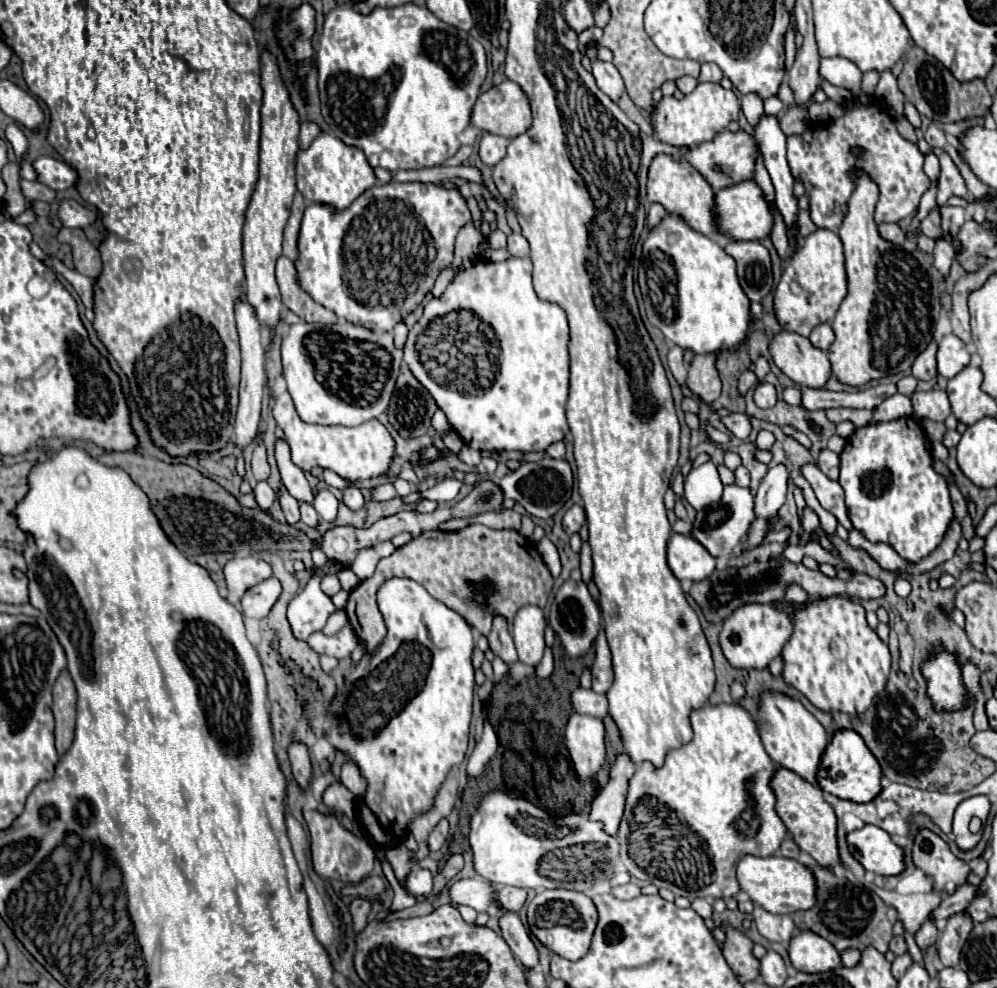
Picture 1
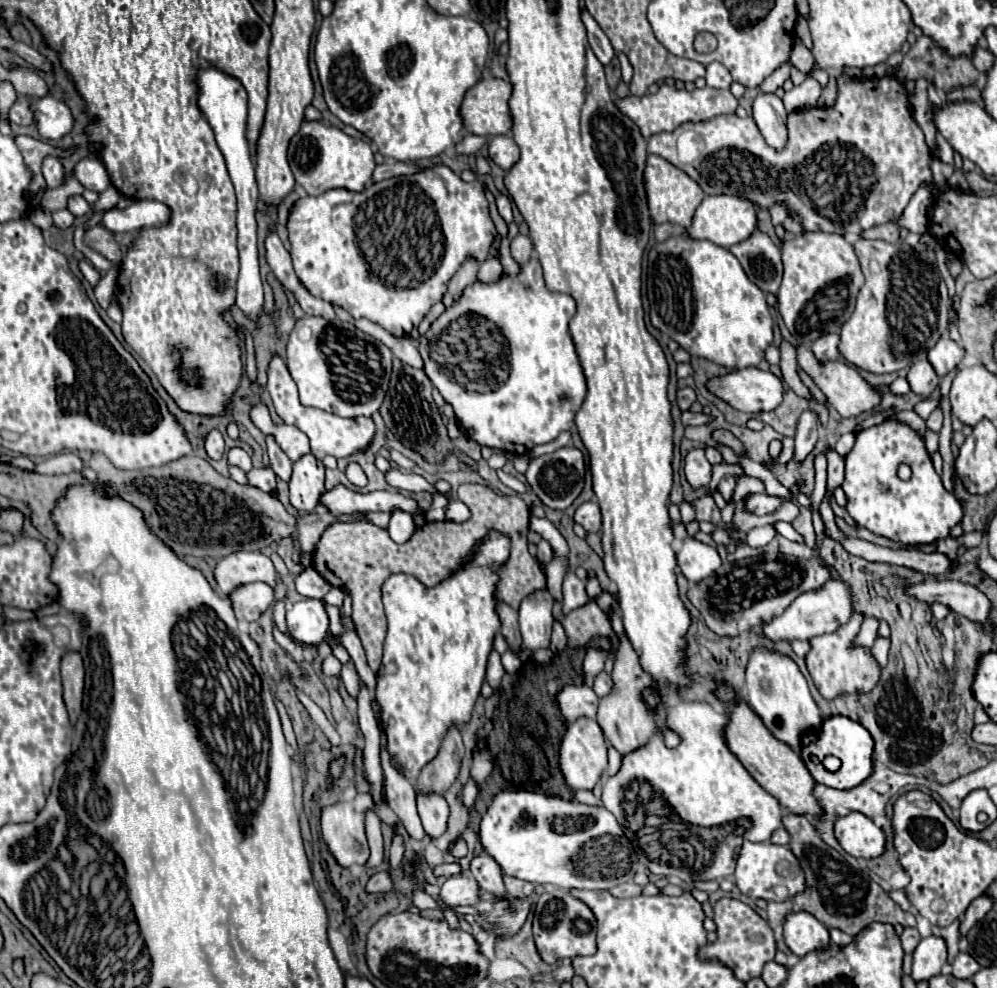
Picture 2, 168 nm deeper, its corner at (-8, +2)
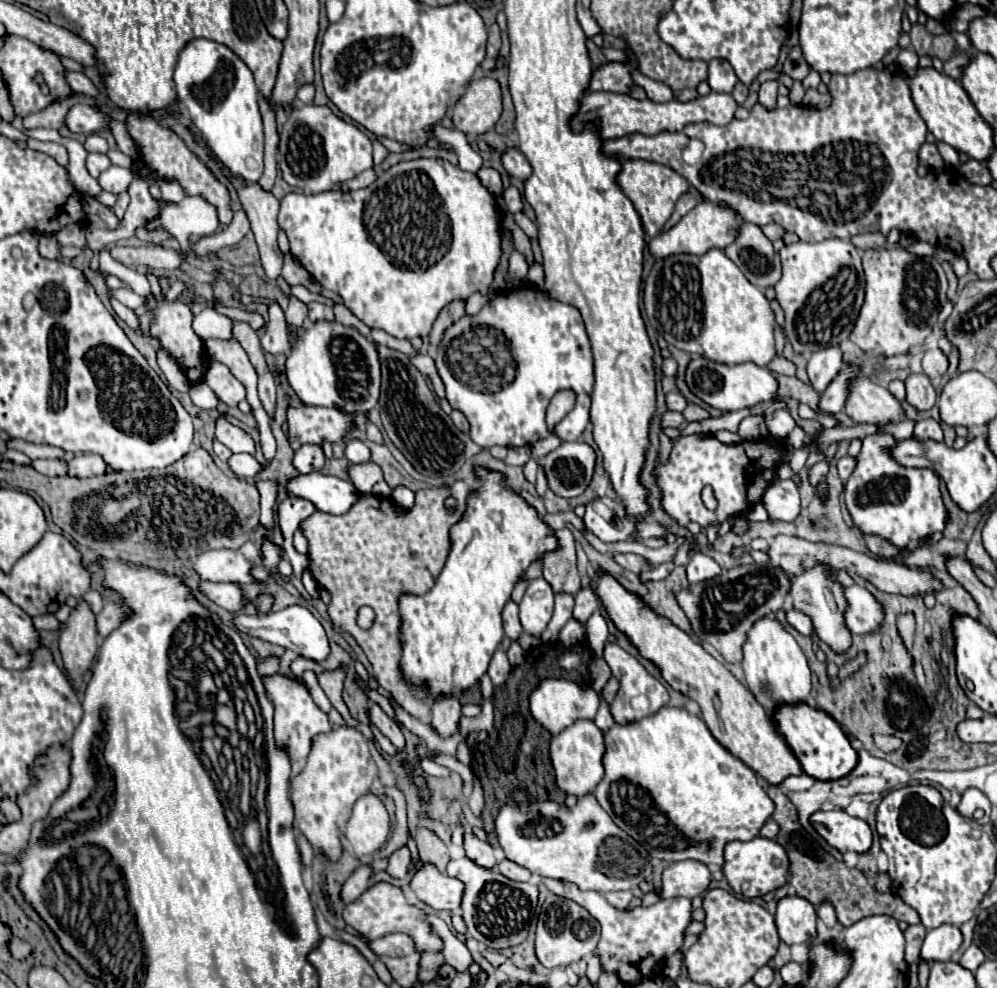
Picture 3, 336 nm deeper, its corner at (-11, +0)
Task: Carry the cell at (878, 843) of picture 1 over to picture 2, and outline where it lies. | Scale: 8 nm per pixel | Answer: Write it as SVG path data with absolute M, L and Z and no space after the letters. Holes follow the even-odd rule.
M851 812L835 822L835 836L853 858L879 858L885 854L885 832L859 812Z

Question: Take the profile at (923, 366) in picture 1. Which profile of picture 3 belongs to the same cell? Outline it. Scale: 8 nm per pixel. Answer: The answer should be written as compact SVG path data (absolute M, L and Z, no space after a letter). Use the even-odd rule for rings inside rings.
M910 374L906 378L906 402L916 410L930 410L936 404L936 392L926 374Z

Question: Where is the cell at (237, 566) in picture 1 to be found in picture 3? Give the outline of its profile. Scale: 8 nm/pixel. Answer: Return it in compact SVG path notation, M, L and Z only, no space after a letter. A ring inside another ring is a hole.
M208 550L198 554L192 560L194 572L202 580L210 582L234 582L234 584L252 584L250 568L252 560L234 550Z

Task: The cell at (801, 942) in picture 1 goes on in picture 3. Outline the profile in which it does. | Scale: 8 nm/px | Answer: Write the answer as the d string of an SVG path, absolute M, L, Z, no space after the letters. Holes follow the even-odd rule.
M800 896L780 898L774 918L776 918L778 936L786 944L810 942L818 936L816 910L806 898L800 898Z

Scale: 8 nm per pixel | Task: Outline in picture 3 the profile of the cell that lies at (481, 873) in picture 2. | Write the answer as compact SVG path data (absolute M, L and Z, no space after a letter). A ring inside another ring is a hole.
M470 828L464 832L464 850L466 850L466 856L470 860L474 860L476 864L480 864L484 868L494 868L496 866L492 846L484 840L478 840Z

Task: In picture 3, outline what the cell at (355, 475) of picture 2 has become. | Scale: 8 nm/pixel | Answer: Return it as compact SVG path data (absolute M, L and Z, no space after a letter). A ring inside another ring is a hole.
M348 440L346 444L346 458L348 462L354 462L354 464L360 464L360 462L368 462L370 460L370 450L364 442L360 440Z

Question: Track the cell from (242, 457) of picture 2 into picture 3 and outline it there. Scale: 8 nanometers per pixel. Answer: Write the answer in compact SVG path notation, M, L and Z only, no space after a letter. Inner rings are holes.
M218 418L216 420L216 438L226 444L232 452L248 452L254 454L254 446L252 446L252 438L248 432L244 432L242 428L230 424L226 418Z

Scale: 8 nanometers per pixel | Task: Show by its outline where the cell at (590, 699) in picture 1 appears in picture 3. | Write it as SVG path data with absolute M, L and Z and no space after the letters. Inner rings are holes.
M546 678L530 694L530 714L540 722L552 736L560 734L564 728L572 726L578 718L592 720L598 712L600 696L592 688L582 688L564 678Z

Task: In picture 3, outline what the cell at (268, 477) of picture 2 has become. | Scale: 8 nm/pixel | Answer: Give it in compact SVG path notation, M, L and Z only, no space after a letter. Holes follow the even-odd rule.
M246 452L232 454L228 458L228 466L238 478L254 478L260 472L260 462L252 454L246 454Z

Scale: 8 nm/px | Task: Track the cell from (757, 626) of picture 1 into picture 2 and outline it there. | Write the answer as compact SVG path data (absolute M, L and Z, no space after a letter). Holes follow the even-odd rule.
M829 580L829 584L821 588L821 592L805 592L805 596L797 598L781 616L775 616L773 620L763 622L759 628L755 628L755 632L771 642L779 642L779 640L793 642L797 638L809 640L813 636L837 630L843 622L849 620L851 614L853 614L853 604L851 604L849 586L841 580Z

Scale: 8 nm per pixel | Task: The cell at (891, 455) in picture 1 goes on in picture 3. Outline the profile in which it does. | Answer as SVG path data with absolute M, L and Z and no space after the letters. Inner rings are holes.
M872 434L862 440L858 464L844 488L846 490L846 508L862 534L876 534L876 536L888 540L890 544L894 544L896 548L908 548L910 542L914 544L932 532L942 532L946 526L946 510L944 510L940 488L938 488L938 476L928 468L904 468L904 466L892 462L892 458L888 458L888 454L884 454L884 450L888 450L888 446L892 446L892 442L896 442L896 440L890 434Z

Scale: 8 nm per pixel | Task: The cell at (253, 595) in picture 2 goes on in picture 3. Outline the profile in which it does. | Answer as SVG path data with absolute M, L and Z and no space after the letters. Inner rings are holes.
M200 580L198 584L198 590L202 594L206 594L214 604L222 606L224 610L236 614L244 604L248 604L244 598L242 598L242 592L236 584L220 584L220 582L206 582L206 580Z

